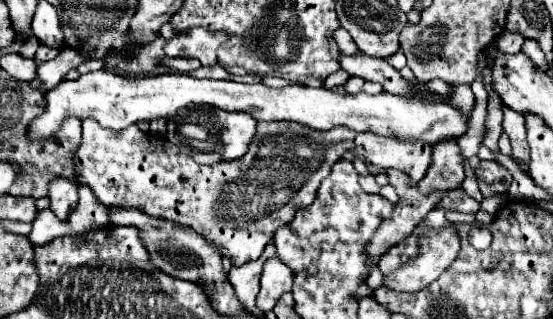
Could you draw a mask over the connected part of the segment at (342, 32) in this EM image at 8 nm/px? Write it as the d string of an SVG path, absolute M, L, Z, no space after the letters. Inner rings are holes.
M339 27L336 31L334 31L333 38L342 53L356 54L356 52L359 52L359 49L352 40L352 37L344 28Z

